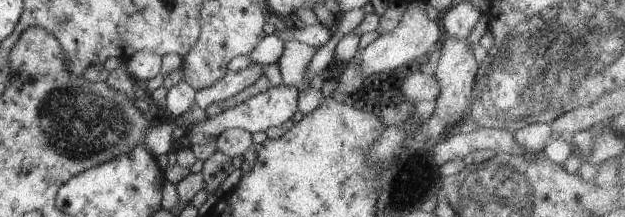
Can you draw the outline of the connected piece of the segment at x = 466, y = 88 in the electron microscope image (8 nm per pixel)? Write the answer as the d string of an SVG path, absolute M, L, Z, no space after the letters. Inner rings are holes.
M446 37L442 49L442 55L438 65L436 65L436 74L434 77L438 79L440 85L440 94L436 99L436 107L433 109L432 114L436 119L442 119L444 123L450 128L464 121L466 118L461 117L463 112L468 113L469 110L475 106L475 90L473 86L476 84L477 69L480 65L475 61L473 55L473 45L467 39L458 39L458 37ZM448 118L457 120L455 124L449 124Z

